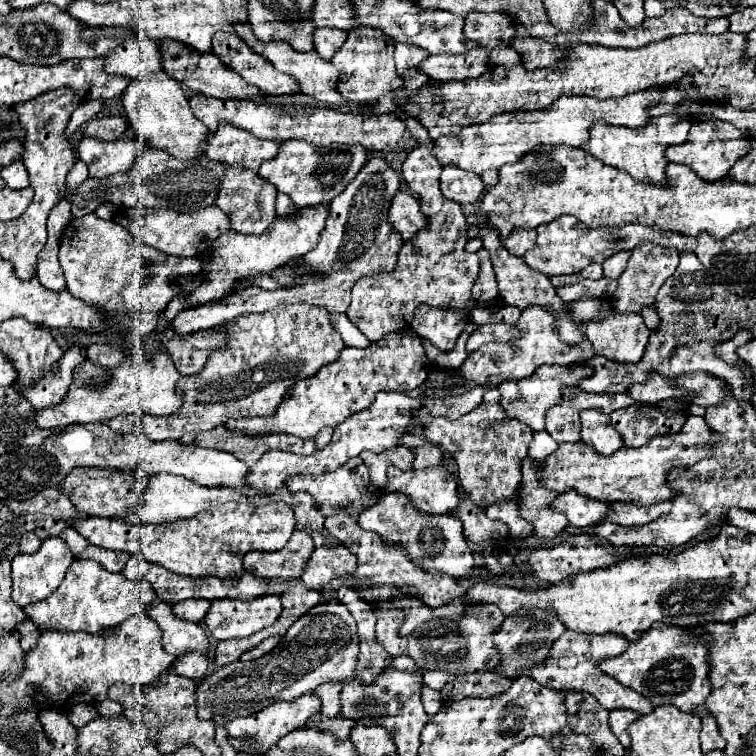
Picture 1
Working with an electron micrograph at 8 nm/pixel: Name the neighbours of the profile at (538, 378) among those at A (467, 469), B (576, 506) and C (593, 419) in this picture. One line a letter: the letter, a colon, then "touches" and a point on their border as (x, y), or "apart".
A: touches (511, 417)
B: apart
C: apart

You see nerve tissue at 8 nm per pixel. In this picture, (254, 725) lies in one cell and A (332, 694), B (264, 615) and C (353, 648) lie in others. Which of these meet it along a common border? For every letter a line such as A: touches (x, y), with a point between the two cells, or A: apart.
A: touches (319, 700)
B: apart
C: touches (276, 702)

